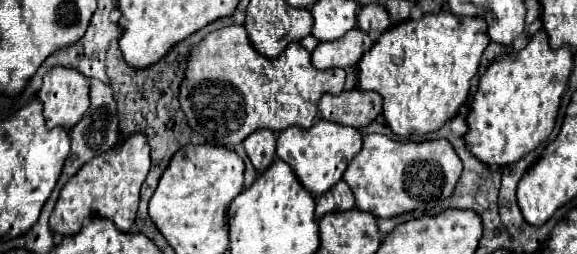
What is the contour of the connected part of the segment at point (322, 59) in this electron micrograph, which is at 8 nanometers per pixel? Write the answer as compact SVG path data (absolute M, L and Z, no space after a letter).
M352 28L338 40L320 42L312 52L312 64L318 70L356 66L372 46L374 42L366 32L362 32L360 28Z

